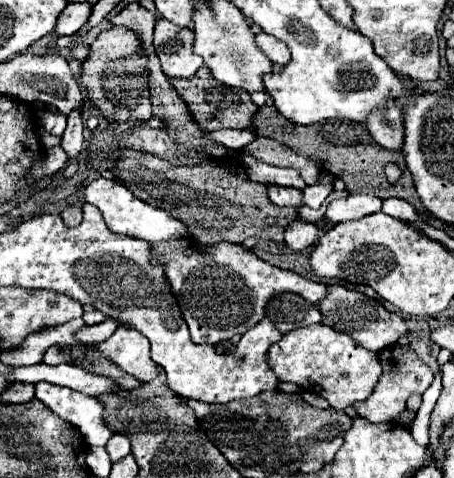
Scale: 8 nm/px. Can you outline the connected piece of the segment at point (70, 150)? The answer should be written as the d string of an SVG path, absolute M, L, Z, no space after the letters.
M74 111L72 115L68 115L68 127L62 135L62 149L66 151L66 155L72 159L68 163L68 167L64 169L64 175L66 177L72 177L78 169L78 153L82 149L82 129L84 129L84 123L82 123L82 117L78 111Z

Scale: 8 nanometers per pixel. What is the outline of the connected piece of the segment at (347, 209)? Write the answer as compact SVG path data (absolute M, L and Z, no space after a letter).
M348 195L334 199L327 207L325 217L338 224L350 219L360 219L382 209L382 199L376 195Z

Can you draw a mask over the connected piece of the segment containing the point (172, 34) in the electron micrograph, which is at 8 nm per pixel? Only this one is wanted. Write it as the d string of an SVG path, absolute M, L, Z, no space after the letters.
M158 19L154 29L154 49L162 63L164 73L174 77L194 77L202 67L202 57L192 51L194 31L170 23L168 19Z

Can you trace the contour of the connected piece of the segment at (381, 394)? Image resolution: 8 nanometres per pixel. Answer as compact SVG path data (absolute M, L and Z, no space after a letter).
M388 347L386 351L380 351L380 361L382 361L382 377L378 381L378 385L374 387L372 395L368 397L368 401L358 403L354 409L360 417L368 419L370 423L388 423L388 421L396 421L398 415L406 409L406 399L412 393L424 393L432 379L434 373L430 371L430 367L426 363L422 363L418 359L418 355L414 353L414 349L406 349L406 347Z

